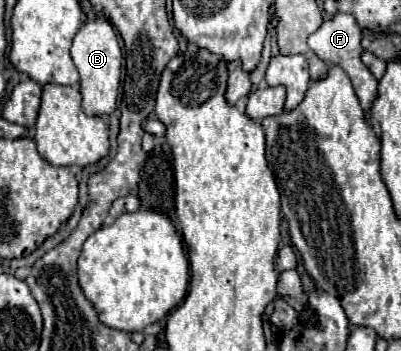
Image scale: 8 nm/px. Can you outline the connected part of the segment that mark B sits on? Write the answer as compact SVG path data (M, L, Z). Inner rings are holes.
M95 17L85 21L81 29L75 33L71 45L73 63L81 75L81 95L83 95L83 109L87 115L109 115L117 107L117 93L121 81L121 61L123 53L111 23L103 17Z

